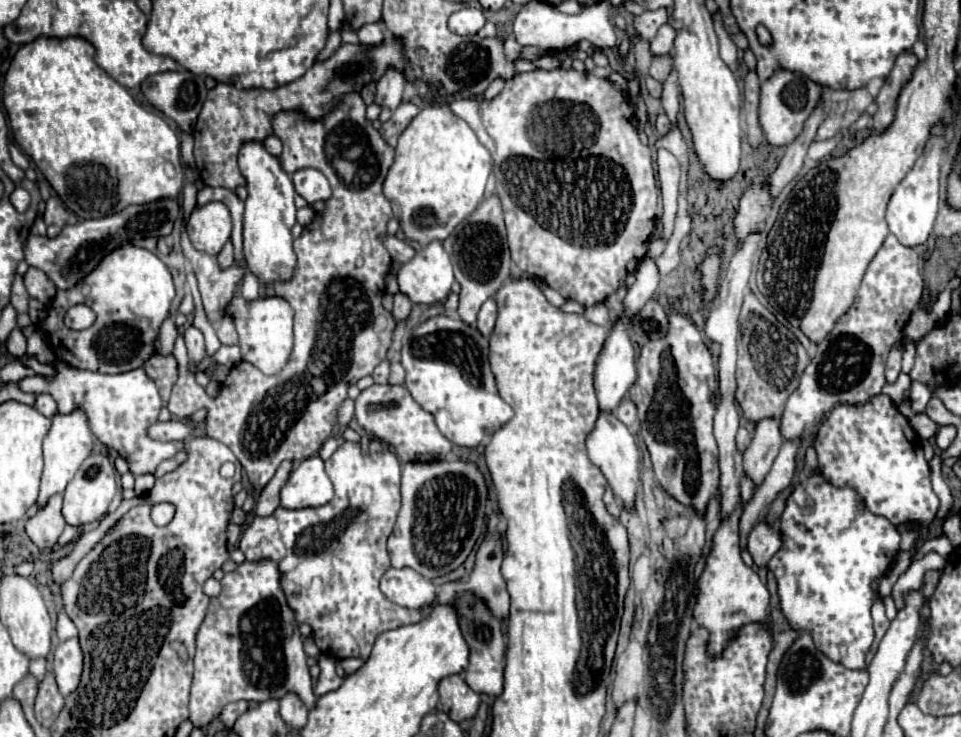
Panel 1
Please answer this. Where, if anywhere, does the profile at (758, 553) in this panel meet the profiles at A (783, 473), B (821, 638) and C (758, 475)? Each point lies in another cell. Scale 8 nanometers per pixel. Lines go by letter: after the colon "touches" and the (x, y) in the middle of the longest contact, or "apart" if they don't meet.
A: touches (751, 532)
B: touches (779, 548)
C: apart

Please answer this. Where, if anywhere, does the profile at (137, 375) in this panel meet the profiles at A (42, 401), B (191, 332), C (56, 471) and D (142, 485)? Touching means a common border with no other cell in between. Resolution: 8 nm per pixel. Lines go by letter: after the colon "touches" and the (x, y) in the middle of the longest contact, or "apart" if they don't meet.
A: touches (52, 398)
B: apart
C: touches (84, 412)
D: touches (143, 474)

